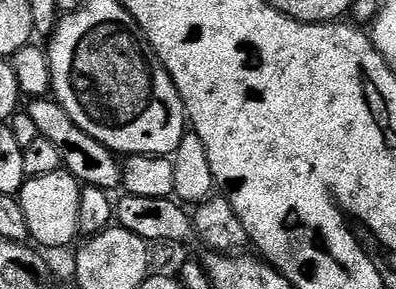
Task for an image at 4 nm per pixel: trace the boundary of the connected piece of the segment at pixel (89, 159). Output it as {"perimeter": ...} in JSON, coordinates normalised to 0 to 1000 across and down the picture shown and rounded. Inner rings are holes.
{"perimeter":[[[83,339],[71,360],[76,360],[71,412],[91,436],[88,464],[116,474],[116,488],[136,488],[136,502],[146,502],[146,529],[162,561],[159,588],[177,595],[197,630],[217,647],[245,647],[283,668],[290,664],[290,647],[306,644],[306,554],[275,509],[258,502],[258,488],[237,488],[237,474],[227,474],[227,460],[197,446],[197,433],[187,433],[177,391],[167,391],[167,377],[157,377],[157,363],[141,353],[139,339]]]}

